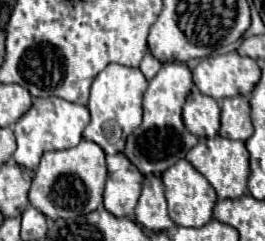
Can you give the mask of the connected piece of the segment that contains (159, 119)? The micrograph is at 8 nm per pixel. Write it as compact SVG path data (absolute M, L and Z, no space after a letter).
M168 62L160 68L160 72L150 80L148 90L144 92L144 120L142 124L128 136L124 154L128 160L144 174L162 174L166 168L174 166L178 160L186 158L188 150L196 146L198 138L190 134L182 122L182 106L186 96L190 94L194 82L192 72L182 62Z

